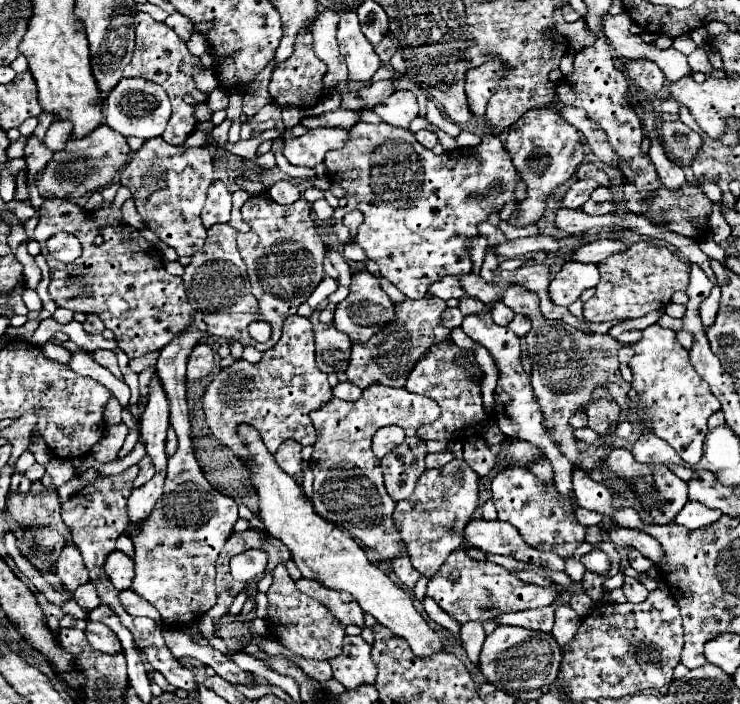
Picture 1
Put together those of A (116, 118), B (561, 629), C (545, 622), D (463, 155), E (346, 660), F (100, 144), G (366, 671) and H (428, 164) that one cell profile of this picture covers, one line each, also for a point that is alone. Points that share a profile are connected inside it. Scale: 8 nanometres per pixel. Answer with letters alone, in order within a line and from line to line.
A
B
C
D H
E G
F

